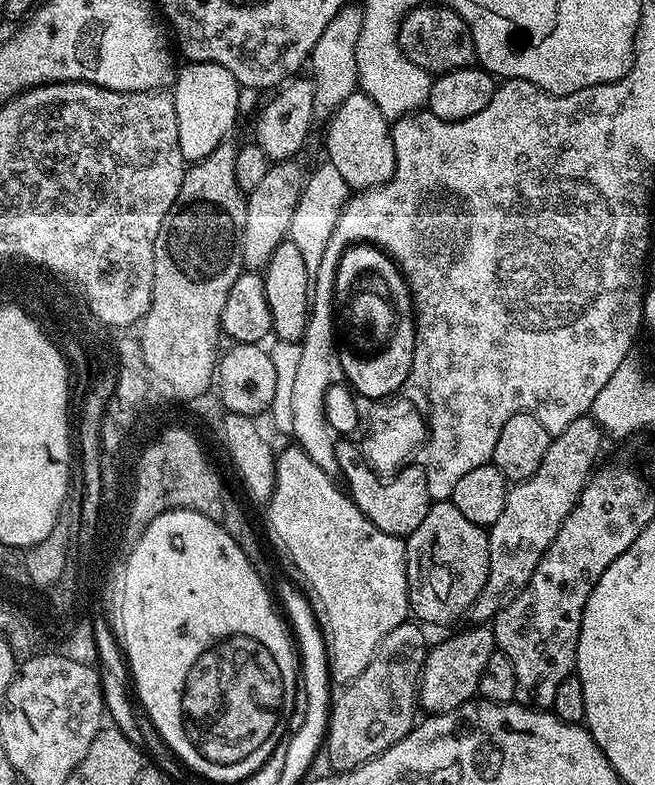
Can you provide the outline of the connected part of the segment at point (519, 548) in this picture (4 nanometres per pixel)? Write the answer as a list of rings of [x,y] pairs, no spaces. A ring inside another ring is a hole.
[[[591,415],[579,416],[562,434],[551,437],[542,466],[538,466],[535,474],[509,487],[498,522],[487,529],[490,574],[486,586],[482,586],[482,594],[472,603],[470,616],[476,619],[473,621],[491,621],[530,582],[538,562],[542,562],[545,550],[554,542],[562,522],[566,522],[566,514],[580,501],[580,491],[597,467],[600,438],[602,431]]]

